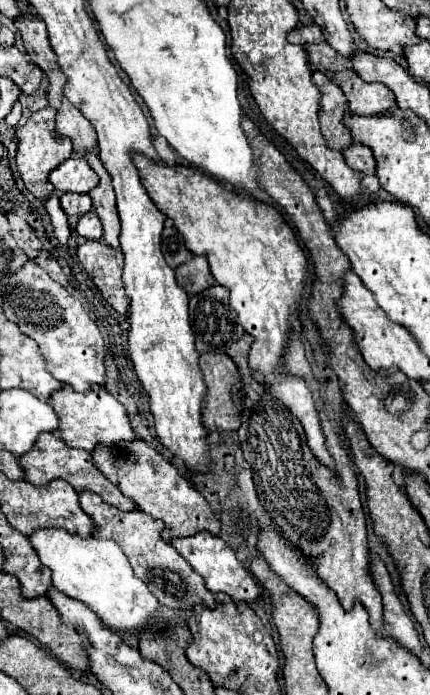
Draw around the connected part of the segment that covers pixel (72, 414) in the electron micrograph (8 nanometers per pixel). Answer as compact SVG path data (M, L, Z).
M63 384L61 390L51 394L49 404L55 410L55 414L59 416L59 430L55 434L71 448L83 448L83 450L91 452L97 444L113 446L115 442L137 438L121 402L117 398L113 398L99 384L91 386L87 392L75 392L71 386Z

